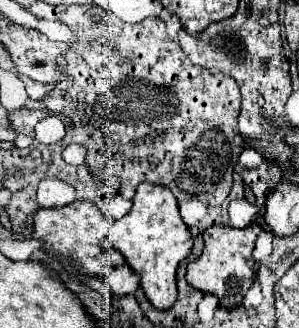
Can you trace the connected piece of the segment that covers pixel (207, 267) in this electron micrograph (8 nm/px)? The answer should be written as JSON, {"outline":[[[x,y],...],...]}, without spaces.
{"outline":[[[214,225],[208,227],[204,231],[204,251],[200,255],[200,259],[192,261],[188,265],[188,273],[186,273],[186,281],[202,291],[202,293],[212,293],[220,299],[220,305],[226,309],[234,309],[238,305],[242,305],[246,291],[252,287],[252,281],[256,277],[254,273],[254,243],[256,237],[262,233],[260,225],[252,225],[246,229],[234,229],[234,227],[226,227],[226,225]]]}

